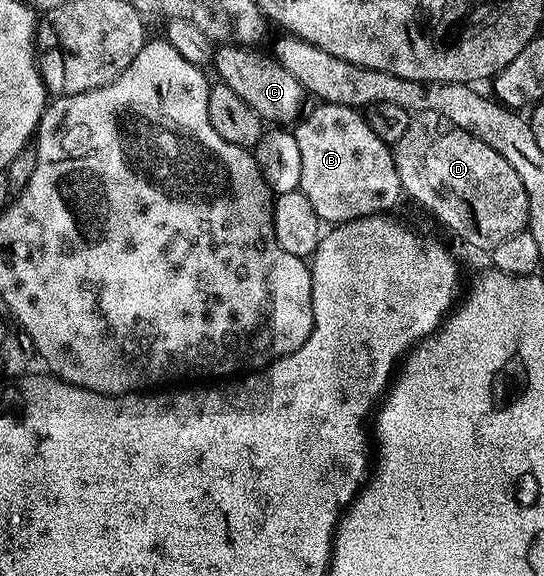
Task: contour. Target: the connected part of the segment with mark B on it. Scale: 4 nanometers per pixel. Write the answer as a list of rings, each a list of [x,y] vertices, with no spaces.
[[[317,103],[316,110],[295,127],[298,150],[302,150],[299,191],[310,198],[321,221],[335,226],[365,216],[387,213],[402,196],[392,148],[378,138],[355,107]]]

